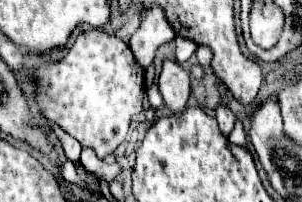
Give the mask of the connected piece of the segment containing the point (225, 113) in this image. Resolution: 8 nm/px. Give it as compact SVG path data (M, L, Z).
M218 107L218 109L216 109L216 121L218 121L220 133L222 133L224 137L228 137L230 131L234 129L236 117L234 117L234 113L232 113L228 107Z

